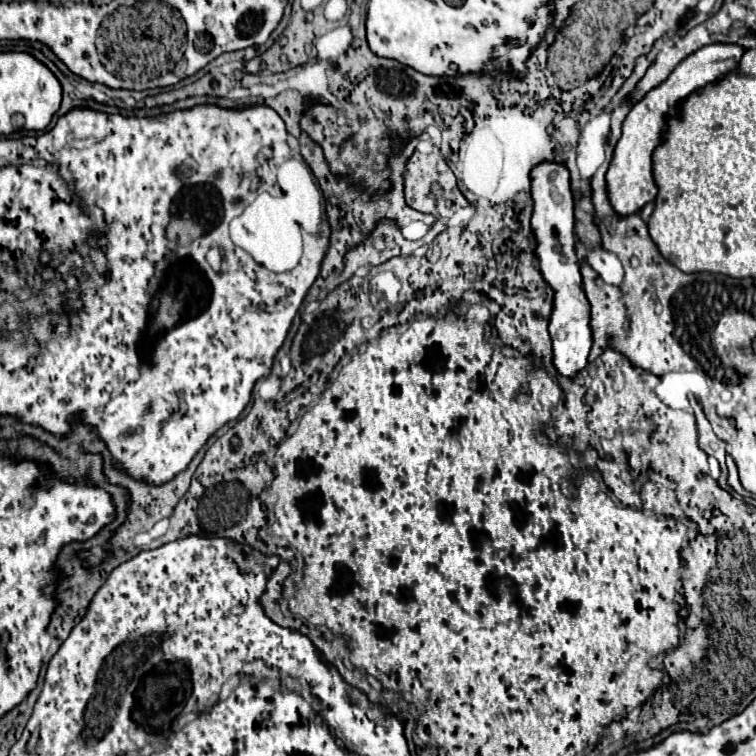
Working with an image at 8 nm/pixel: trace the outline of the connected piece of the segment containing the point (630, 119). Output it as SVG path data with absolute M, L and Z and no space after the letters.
M717 43L717 45L701 47L699 51L685 57L661 85L653 87L649 93L643 95L643 99L639 99L635 105L631 105L631 111L621 125L621 139L615 145L613 161L605 175L609 203L611 203L613 211L617 213L617 217L623 219L623 217L629 217L629 215L641 211L657 195L657 185L655 185L653 173L651 173L651 153L653 153L655 145L659 145L659 141L661 141L661 133L665 131L667 115L677 115L677 103L683 97L691 95L695 89L731 73L731 69L735 69L735 65L739 65L741 55L743 55L741 45Z

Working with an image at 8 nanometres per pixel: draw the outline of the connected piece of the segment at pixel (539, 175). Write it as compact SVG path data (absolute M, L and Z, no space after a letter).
M543 161L531 169L531 197L533 215L531 231L535 237L535 255L539 259L539 271L553 289L553 311L549 317L549 335L553 341L553 365L559 375L575 377L587 365L587 357L593 345L591 333L591 305L583 291L579 257L575 253L575 217L573 217L573 193L569 171L563 163Z

